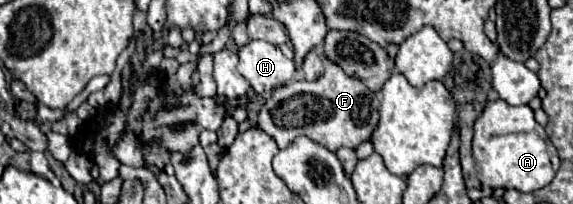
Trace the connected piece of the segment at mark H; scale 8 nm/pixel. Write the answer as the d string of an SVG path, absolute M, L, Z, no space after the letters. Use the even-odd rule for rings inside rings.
M250 41L240 47L238 57L238 71L262 97L268 97L276 87L282 87L296 77L294 61L268 41Z

